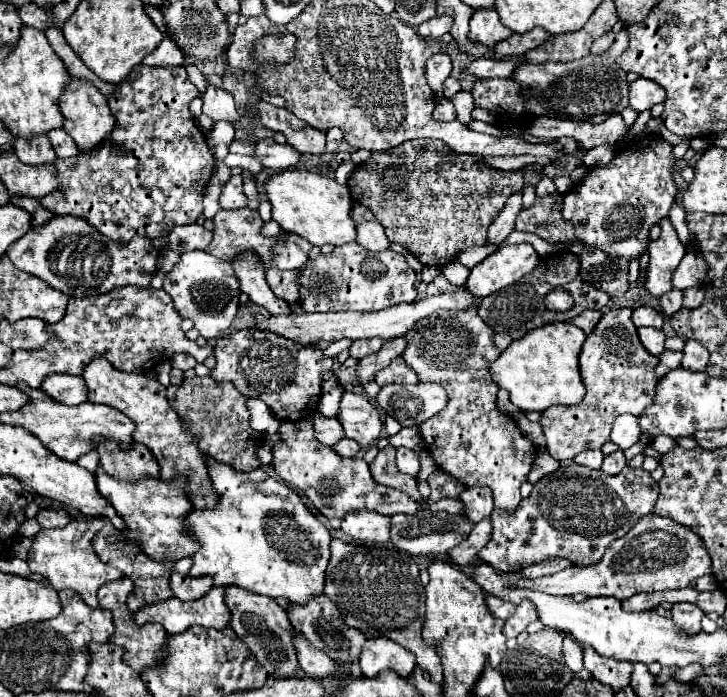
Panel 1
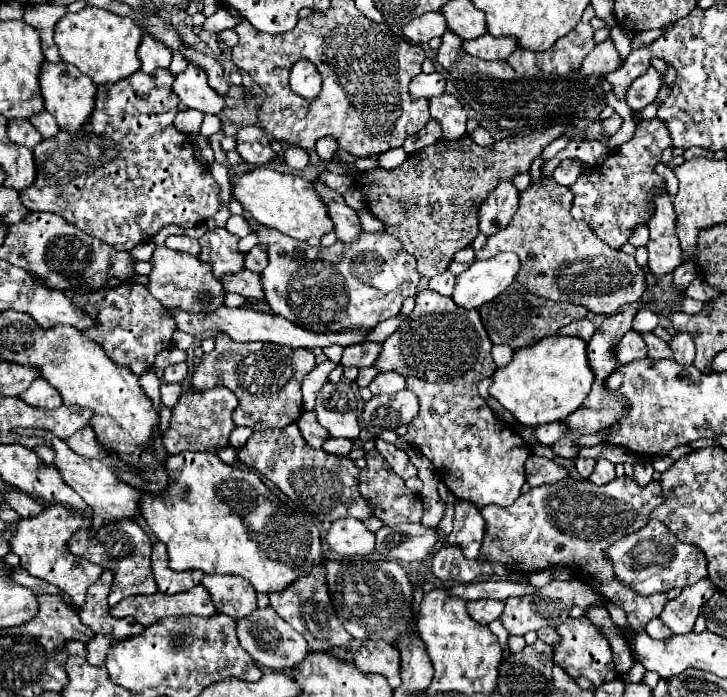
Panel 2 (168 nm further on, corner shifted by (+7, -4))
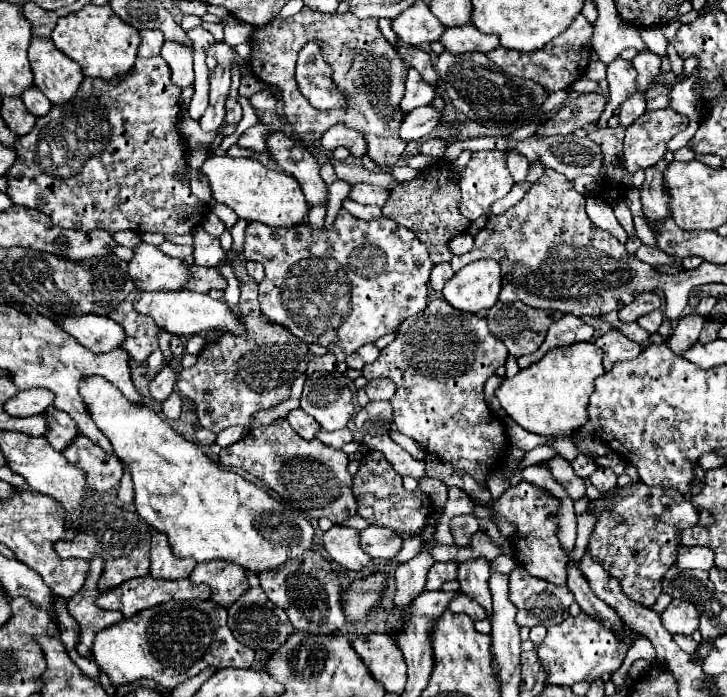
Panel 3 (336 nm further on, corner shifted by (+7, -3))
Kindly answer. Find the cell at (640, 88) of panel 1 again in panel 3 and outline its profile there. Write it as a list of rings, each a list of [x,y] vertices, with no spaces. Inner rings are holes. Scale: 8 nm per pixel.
[[[650,49],[638,51],[638,55],[632,59],[632,65],[638,71],[638,83],[642,89],[648,89],[648,85],[660,73],[660,57]]]

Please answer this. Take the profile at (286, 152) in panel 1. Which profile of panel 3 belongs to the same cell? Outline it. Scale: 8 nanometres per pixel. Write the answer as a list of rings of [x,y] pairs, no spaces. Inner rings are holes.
[[[258,123],[256,127],[250,127],[246,129],[240,139],[238,139],[238,145],[240,147],[246,147],[246,149],[252,149],[256,153],[266,153],[266,147],[264,147],[264,139],[266,139],[268,131],[262,123]]]

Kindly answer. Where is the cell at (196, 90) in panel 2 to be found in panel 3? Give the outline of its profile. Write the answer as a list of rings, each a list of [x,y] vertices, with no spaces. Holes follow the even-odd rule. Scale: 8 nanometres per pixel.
[[[164,41],[162,57],[172,69],[172,83],[178,87],[188,87],[194,83],[192,69],[192,49],[178,41]]]

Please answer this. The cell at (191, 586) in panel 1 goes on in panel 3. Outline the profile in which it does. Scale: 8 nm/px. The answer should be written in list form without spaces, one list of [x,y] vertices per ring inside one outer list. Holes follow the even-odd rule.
[[[164,533],[152,535],[152,549],[150,549],[150,575],[156,579],[180,579],[188,577],[196,567],[194,559],[176,559],[172,555],[168,537]]]

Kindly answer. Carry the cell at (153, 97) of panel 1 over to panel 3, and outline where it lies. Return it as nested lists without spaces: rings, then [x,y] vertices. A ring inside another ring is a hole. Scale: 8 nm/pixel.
[[[138,57],[132,71],[128,71],[128,75],[120,75],[120,79],[110,79],[110,81],[102,81],[102,79],[84,79],[82,85],[78,87],[78,93],[68,101],[62,103],[62,107],[52,107],[48,111],[48,115],[36,119],[34,129],[28,135],[20,135],[16,141],[16,161],[14,165],[8,169],[6,177],[8,177],[8,189],[6,195],[12,199],[12,203],[16,205],[24,205],[30,209],[38,209],[44,215],[48,215],[52,219],[54,225],[64,227],[64,229],[76,229],[76,231],[94,231],[94,229],[106,229],[108,233],[116,233],[116,231],[124,231],[130,229],[134,233],[174,233],[174,235],[186,235],[190,233],[198,221],[204,215],[204,205],[192,195],[188,183],[180,183],[174,177],[174,171],[180,171],[186,161],[184,161],[184,153],[186,153],[186,143],[180,137],[178,131],[178,123],[180,123],[180,87],[176,87],[170,81],[170,71],[168,71],[168,63],[164,63],[164,59],[152,57],[152,59],[144,59]]]

